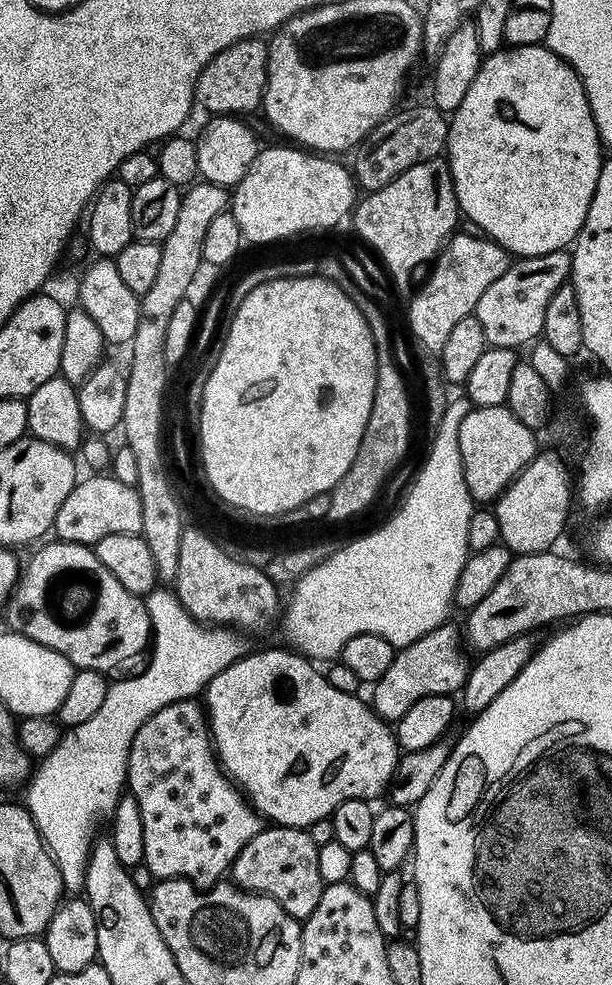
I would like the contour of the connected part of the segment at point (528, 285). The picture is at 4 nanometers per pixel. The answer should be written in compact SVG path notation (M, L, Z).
M567 251L551 252L545 256L529 256L509 263L502 278L494 278L486 286L486 294L478 298L474 320L480 323L480 332L493 348L520 350L523 344L539 337L544 330L546 305L554 298L554 290L569 283L572 257Z

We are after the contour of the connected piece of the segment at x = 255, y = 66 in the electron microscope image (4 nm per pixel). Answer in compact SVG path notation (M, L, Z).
M253 38L240 40L234 46L222 50L213 60L206 64L200 72L196 83L195 103L200 104L208 111L208 114L219 114L222 116L236 116L244 114L240 112L252 112L261 107L264 98L264 87L268 81L268 45L263 39Z

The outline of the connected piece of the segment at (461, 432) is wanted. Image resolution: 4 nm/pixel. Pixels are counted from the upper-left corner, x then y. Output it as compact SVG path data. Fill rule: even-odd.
M506 406L473 407L466 418L462 418L462 426L458 430L462 470L468 493L477 505L488 506L495 502L516 479L516 475L537 456L536 436L537 433L522 426L522 422L518 422Z

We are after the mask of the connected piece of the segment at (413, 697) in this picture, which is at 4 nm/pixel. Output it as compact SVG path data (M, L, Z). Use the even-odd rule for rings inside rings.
M445 622L439 628L430 630L418 642L414 642L410 648L397 651L394 662L390 662L390 670L386 677L388 684L388 700L371 701L372 709L383 720L395 722L418 702L418 698L427 696L452 696L463 689L470 660L464 657L465 649L462 647L462 632Z

